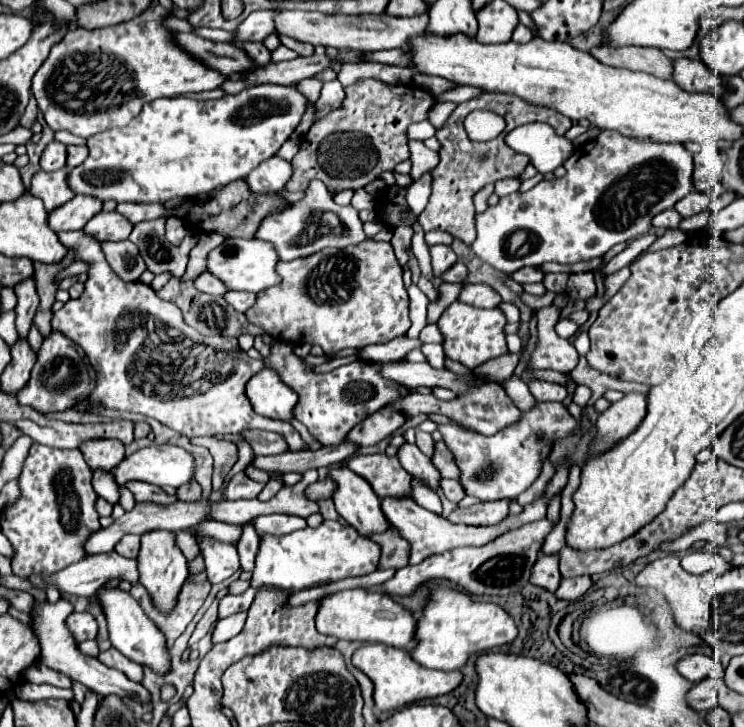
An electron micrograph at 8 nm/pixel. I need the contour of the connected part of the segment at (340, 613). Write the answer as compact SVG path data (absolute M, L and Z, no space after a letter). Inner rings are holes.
M348 589L334 595L326 595L320 601L320 611L316 615L316 627L324 635L332 635L348 641L362 643L384 643L404 651L414 651L414 631L418 629L416 617L406 611L392 597L368 589Z

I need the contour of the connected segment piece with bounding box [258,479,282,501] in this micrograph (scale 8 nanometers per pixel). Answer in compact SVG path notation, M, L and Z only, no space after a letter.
M270 479L270 481L264 485L264 491L258 495L258 499L260 499L260 501L268 501L268 499L272 499L272 497L280 491L280 487L282 487L282 483L280 483L278 479Z

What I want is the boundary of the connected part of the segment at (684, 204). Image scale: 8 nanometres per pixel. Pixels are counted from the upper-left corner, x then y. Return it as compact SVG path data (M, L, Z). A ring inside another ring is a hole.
M712 189L710 193L698 193L698 191L692 191L690 195L686 195L686 199L680 199L674 209L682 215L682 217L690 217L690 215L696 215L704 209L708 209L708 205L720 197L720 191L718 189Z

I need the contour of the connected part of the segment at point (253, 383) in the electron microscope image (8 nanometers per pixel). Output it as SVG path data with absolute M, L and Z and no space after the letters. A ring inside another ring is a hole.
M264 369L254 375L246 385L246 395L258 415L286 423L294 419L298 395L292 387L284 385L272 369Z

